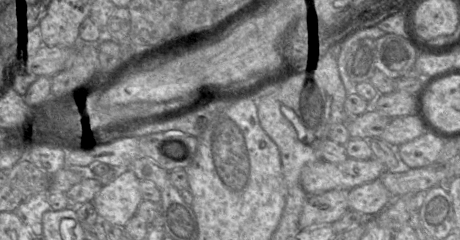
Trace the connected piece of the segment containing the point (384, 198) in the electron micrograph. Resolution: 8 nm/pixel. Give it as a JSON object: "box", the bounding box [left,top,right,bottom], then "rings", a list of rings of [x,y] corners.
{"box":[348,179,393,215],"rings":[[[379,179],[350,189],[348,195],[349,210],[367,215],[377,215],[392,201],[393,197]]]}

